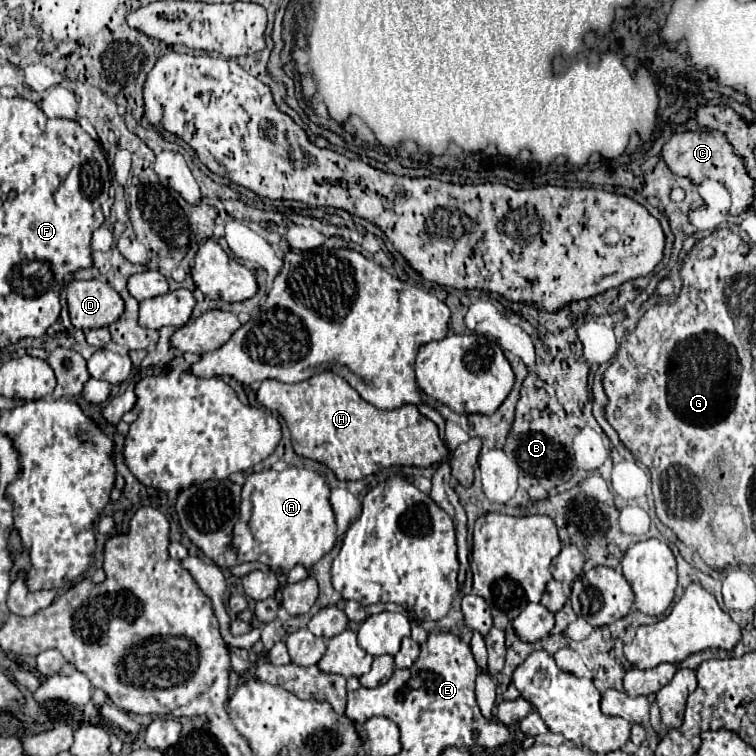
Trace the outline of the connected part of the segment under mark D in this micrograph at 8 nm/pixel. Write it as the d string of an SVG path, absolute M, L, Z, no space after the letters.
M98 279L70 281L68 311L76 329L108 327L124 313L124 301L108 283Z

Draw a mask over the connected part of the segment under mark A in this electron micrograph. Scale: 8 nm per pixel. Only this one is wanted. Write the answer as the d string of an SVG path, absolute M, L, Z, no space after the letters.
M288 467L284 471L250 473L242 487L240 519L234 525L238 559L260 561L272 571L288 573L296 563L306 569L326 555L336 541L336 523L326 481L310 469Z

